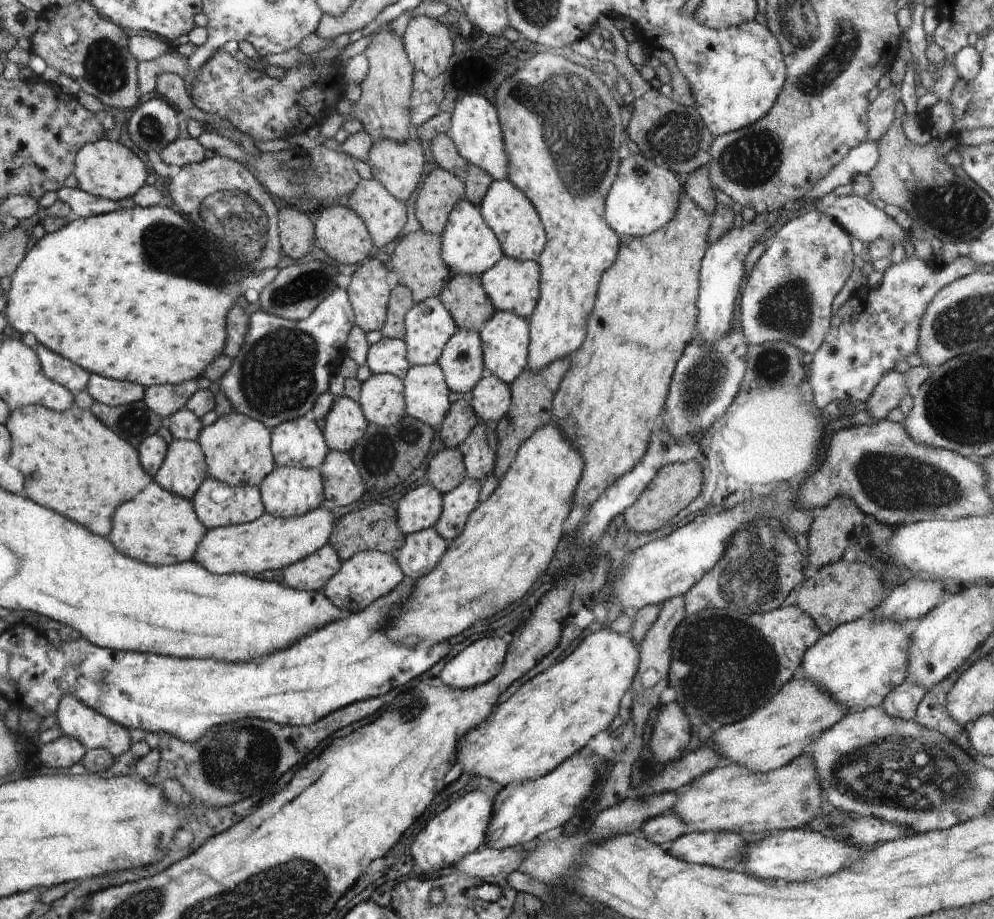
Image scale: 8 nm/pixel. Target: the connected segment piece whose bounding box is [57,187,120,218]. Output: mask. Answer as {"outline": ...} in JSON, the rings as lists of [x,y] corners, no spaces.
{"outline":[[[61,188],[57,190],[58,200],[62,200],[71,208],[72,215],[75,218],[88,218],[96,215],[103,215],[114,212],[118,209],[116,200],[108,200],[108,198],[100,198],[88,192],[84,192],[82,188]]]}

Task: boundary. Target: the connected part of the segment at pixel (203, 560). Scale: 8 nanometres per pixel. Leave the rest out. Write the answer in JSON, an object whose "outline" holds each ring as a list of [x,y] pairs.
{"outline":[[[324,505],[302,516],[280,518],[264,511],[254,522],[207,529],[200,540],[194,561],[212,574],[243,574],[254,576],[266,570],[285,569],[306,556],[320,550],[334,530],[331,506]]]}

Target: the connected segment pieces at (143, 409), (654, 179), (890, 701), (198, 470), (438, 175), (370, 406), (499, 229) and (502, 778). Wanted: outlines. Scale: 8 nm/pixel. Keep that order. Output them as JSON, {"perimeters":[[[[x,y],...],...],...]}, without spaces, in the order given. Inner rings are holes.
{"perimeters":[[[[143,400],[117,407],[95,401],[90,411],[114,434],[135,447],[143,443],[148,436],[158,435],[158,430],[165,421],[152,412]]],[[[631,154],[620,162],[616,178],[611,186],[612,190],[608,192],[606,204],[604,204],[604,218],[608,222],[608,226],[621,237],[642,237],[664,228],[678,210],[680,194],[684,191],[684,187],[680,185],[676,174],[671,169],[660,161],[644,156],[642,154]]],[[[907,678],[893,688],[882,701],[883,709],[892,718],[902,718],[902,720],[913,721],[916,716],[916,709],[922,698],[926,696],[926,688],[918,686],[912,682],[912,678]]],[[[172,439],[164,462],[153,476],[164,490],[192,500],[208,476],[205,454],[198,441]]],[[[435,167],[420,188],[415,203],[416,218],[426,233],[441,234],[450,211],[465,199],[464,182],[452,172]]],[[[372,373],[366,382],[361,383],[359,403],[368,423],[389,427],[407,416],[403,380],[390,373]]],[[[508,179],[493,180],[478,207],[484,222],[500,241],[506,257],[516,260],[538,260],[548,240],[536,209],[523,192],[520,192]]],[[[609,626],[588,634],[572,654],[542,674],[527,680],[508,700],[495,707],[492,718],[464,734],[456,750],[456,760],[461,762],[462,772],[489,778],[502,786],[536,780],[550,774],[564,760],[582,750],[588,740],[612,724],[622,697],[639,672],[639,662],[638,644],[631,639],[630,634],[614,632]]]]}

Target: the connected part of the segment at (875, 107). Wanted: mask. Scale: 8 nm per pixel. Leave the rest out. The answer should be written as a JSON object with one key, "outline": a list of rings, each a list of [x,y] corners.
{"outline":[[[893,84],[890,88],[880,91],[880,94],[869,104],[867,111],[867,138],[878,141],[885,136],[895,120],[895,105],[900,101],[900,88]]]}

